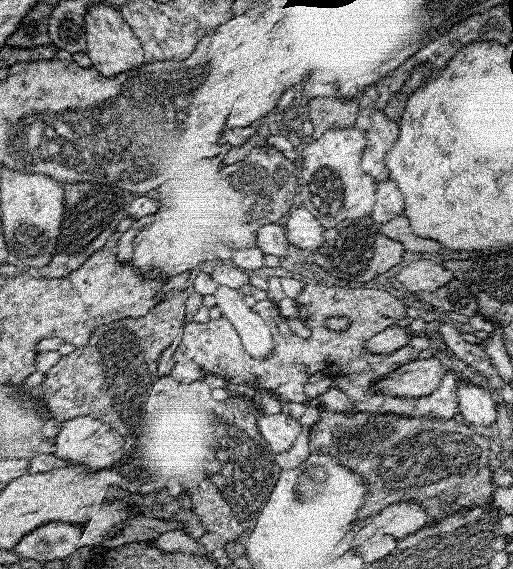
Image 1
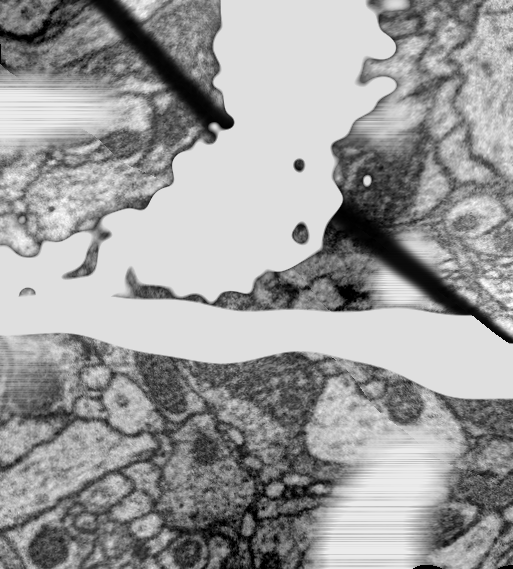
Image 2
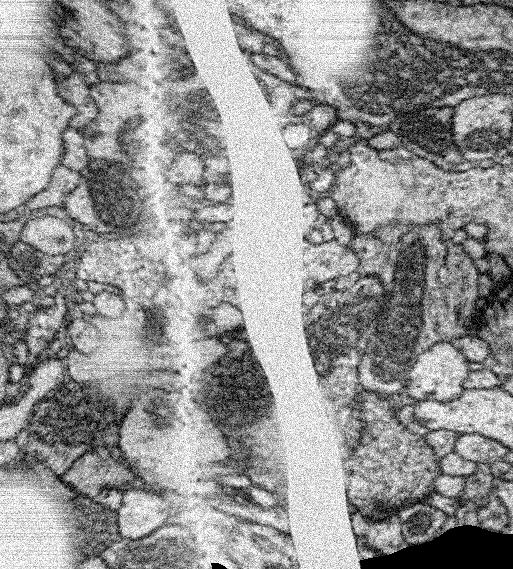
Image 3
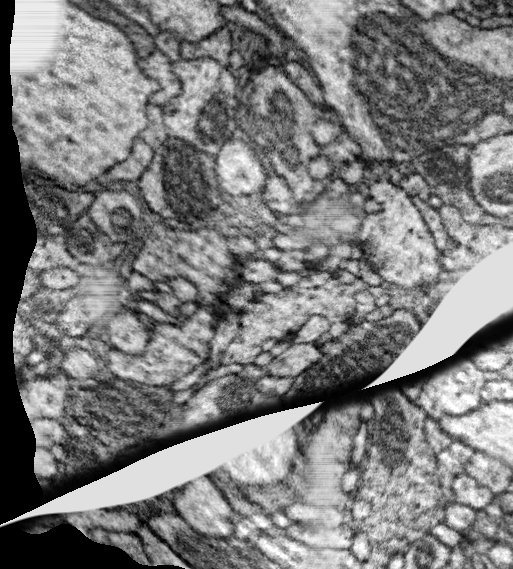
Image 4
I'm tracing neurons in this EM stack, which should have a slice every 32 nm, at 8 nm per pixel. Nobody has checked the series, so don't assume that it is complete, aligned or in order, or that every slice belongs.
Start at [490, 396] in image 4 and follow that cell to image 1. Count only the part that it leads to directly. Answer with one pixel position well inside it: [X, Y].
[46, 463]

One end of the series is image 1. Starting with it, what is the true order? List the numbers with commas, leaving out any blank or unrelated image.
1, 3, 2, 4

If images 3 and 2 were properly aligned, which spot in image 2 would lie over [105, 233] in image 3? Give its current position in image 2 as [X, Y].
[401, 224]

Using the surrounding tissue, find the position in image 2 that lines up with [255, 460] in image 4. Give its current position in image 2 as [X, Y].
[347, 445]

